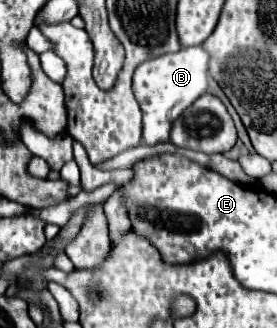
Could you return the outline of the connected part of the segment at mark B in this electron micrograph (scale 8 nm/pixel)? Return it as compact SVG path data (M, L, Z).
M194 46L146 60L134 70L132 88L144 114L144 144L168 142L172 122L208 88L208 54L202 46Z

